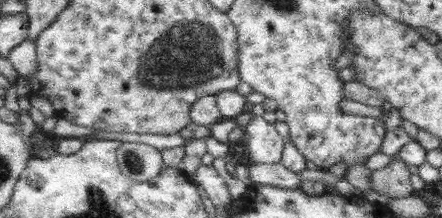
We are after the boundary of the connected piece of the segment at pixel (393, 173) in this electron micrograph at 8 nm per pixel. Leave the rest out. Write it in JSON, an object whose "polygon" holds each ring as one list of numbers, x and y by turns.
{"polygon":[[397,156,388,166,374,170,370,174,372,190,388,195,389,200,417,194,413,188,411,177,408,165]]}

